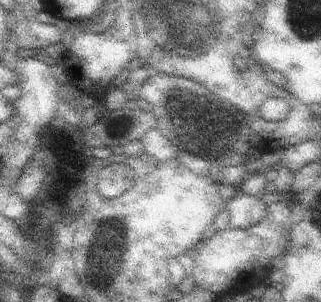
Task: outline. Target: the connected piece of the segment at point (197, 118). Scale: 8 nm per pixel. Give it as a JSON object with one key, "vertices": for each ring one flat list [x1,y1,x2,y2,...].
{"vertices":[[149,68,147,79,140,86,127,81,121,90,129,92,137,89,141,103,152,105,158,117,160,131,176,148,177,158,192,173,208,175,223,173,224,167,240,165,246,161,252,149,250,137,252,131,248,127,248,115,239,111,238,107,218,99,214,93,206,91,200,83,184,76,166,75,164,72]]}

